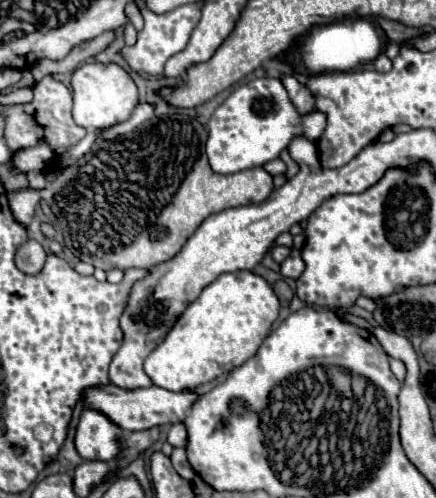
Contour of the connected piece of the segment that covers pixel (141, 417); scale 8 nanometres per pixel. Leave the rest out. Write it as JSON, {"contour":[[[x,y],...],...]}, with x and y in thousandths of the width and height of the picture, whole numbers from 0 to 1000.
{"contour":[[[229,773],[229,777],[202,777],[188,789],[188,809],[197,821],[216,821],[239,829],[257,849],[266,849],[275,861],[298,861],[298,865],[321,865],[321,861],[344,861],[358,853],[394,853],[394,849],[417,849],[445,813],[454,793],[436,781],[422,785],[385,785],[372,777],[335,777],[335,781],[307,781],[289,785],[266,773]]]}

